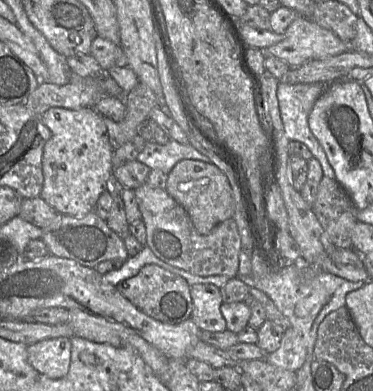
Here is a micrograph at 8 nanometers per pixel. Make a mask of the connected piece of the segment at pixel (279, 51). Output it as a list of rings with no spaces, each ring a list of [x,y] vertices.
[[[302,16],[297,17],[283,35],[283,40],[261,50],[265,56],[275,56],[290,67],[354,51],[351,43],[342,41],[332,31]]]

